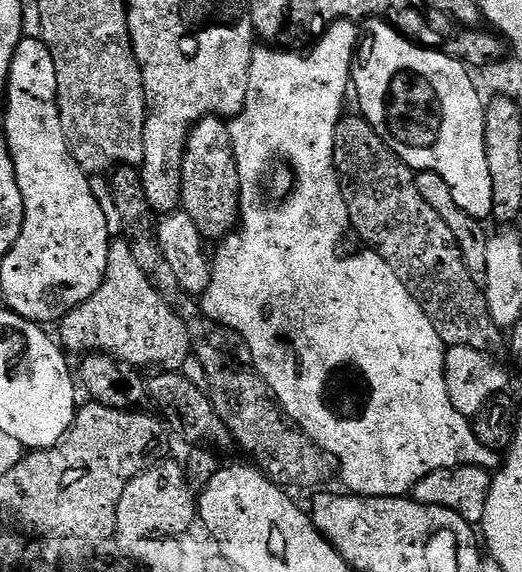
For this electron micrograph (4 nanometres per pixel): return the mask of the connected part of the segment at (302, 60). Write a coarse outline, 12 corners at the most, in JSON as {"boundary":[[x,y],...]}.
{"boundary":[[359,44],[254,48],[201,312],[350,490],[496,470],[350,232]]}

